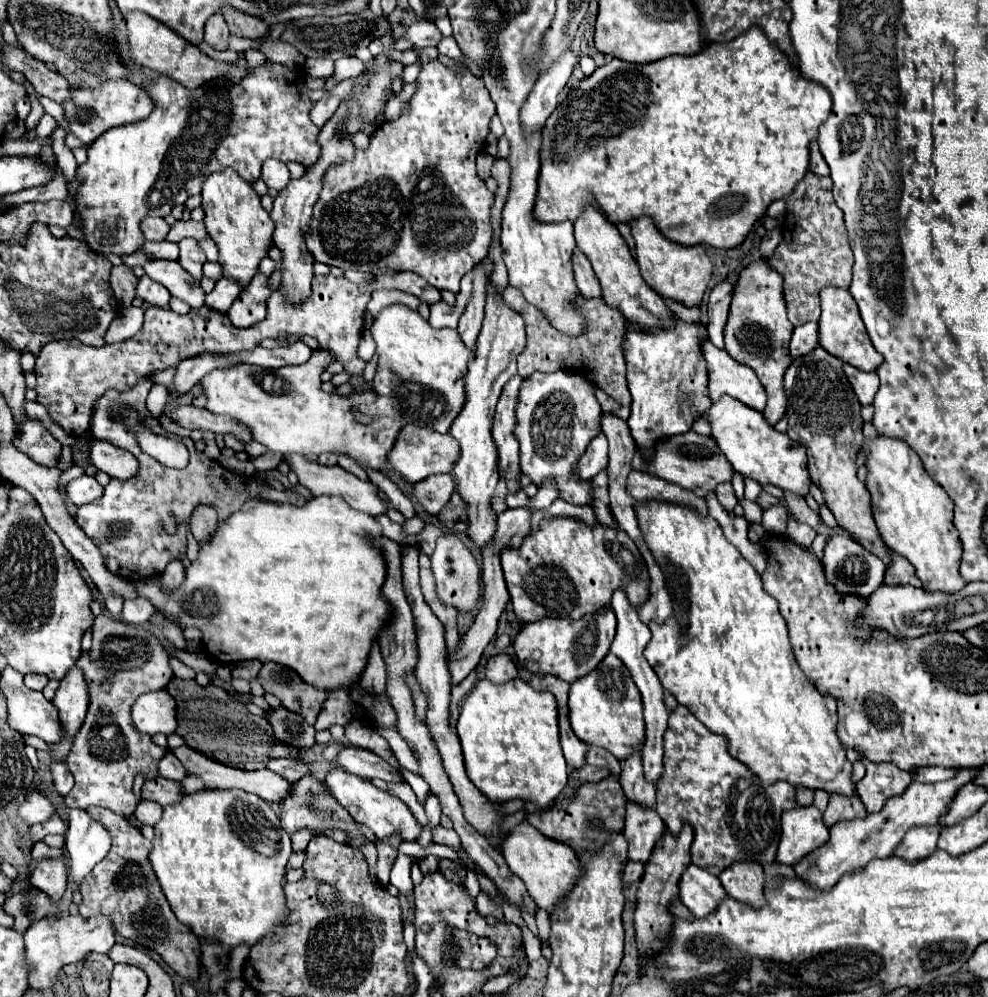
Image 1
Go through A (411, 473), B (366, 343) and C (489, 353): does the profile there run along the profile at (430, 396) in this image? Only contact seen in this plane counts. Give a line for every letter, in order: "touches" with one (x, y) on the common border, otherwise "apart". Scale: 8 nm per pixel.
A: touches (426, 426)
B: touches (373, 340)
C: touches (464, 392)

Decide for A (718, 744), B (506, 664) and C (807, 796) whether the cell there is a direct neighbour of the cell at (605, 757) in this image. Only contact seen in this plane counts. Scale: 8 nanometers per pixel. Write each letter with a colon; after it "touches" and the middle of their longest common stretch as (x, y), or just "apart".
A: apart
B: apart
C: apart

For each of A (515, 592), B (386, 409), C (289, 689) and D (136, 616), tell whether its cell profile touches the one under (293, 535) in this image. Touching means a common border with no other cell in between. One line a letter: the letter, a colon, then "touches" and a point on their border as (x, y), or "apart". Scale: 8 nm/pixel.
A: apart
B: apart
C: touches (297, 674)
D: touches (148, 599)

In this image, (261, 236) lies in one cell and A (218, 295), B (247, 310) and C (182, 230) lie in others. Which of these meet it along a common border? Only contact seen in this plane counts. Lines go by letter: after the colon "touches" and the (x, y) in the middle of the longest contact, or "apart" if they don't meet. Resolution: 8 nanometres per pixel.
A: touches (235, 280)
B: touches (250, 280)
C: touches (205, 229)

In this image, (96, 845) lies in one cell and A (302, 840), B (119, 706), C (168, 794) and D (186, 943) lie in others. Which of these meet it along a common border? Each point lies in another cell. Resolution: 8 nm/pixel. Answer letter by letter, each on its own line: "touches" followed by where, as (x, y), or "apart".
A: apart
B: touches (76, 807)
C: apart
D: touches (109, 849)

